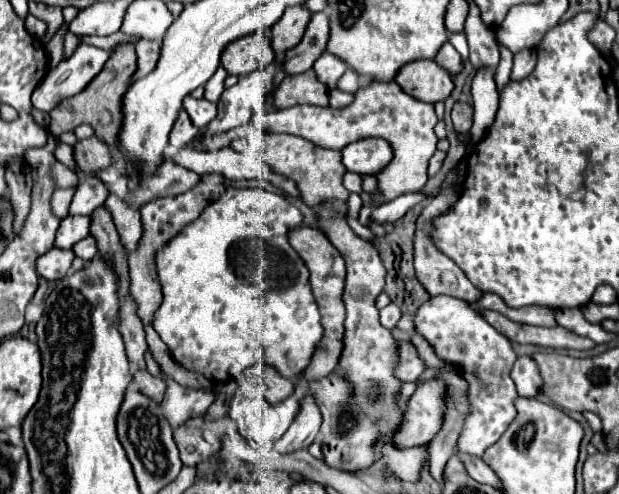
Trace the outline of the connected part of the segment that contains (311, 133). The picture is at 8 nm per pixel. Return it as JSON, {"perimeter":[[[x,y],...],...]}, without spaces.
{"perimeter":[[[372,82],[366,88],[358,88],[356,94],[354,94],[354,102],[346,108],[338,110],[338,108],[330,108],[330,106],[316,108],[316,106],[302,104],[302,106],[292,106],[292,108],[286,108],[286,110],[274,110],[274,112],[266,114],[266,118],[262,122],[262,128],[268,130],[268,132],[276,132],[276,134],[284,132],[284,134],[302,136],[302,138],[306,138],[312,144],[322,146],[322,148],[344,148],[350,142],[356,142],[356,140],[362,140],[362,138],[384,138],[384,140],[388,140],[392,144],[394,158],[392,158],[390,166],[384,168],[376,176],[380,190],[376,194],[372,194],[378,204],[384,204],[386,200],[394,200],[396,196],[402,196],[402,194],[408,194],[408,192],[420,192],[426,186],[428,160],[432,158],[432,154],[437,150],[438,136],[434,134],[434,126],[437,122],[438,118],[434,104],[422,102],[408,96],[406,92],[402,92],[402,88],[396,82]]]}

